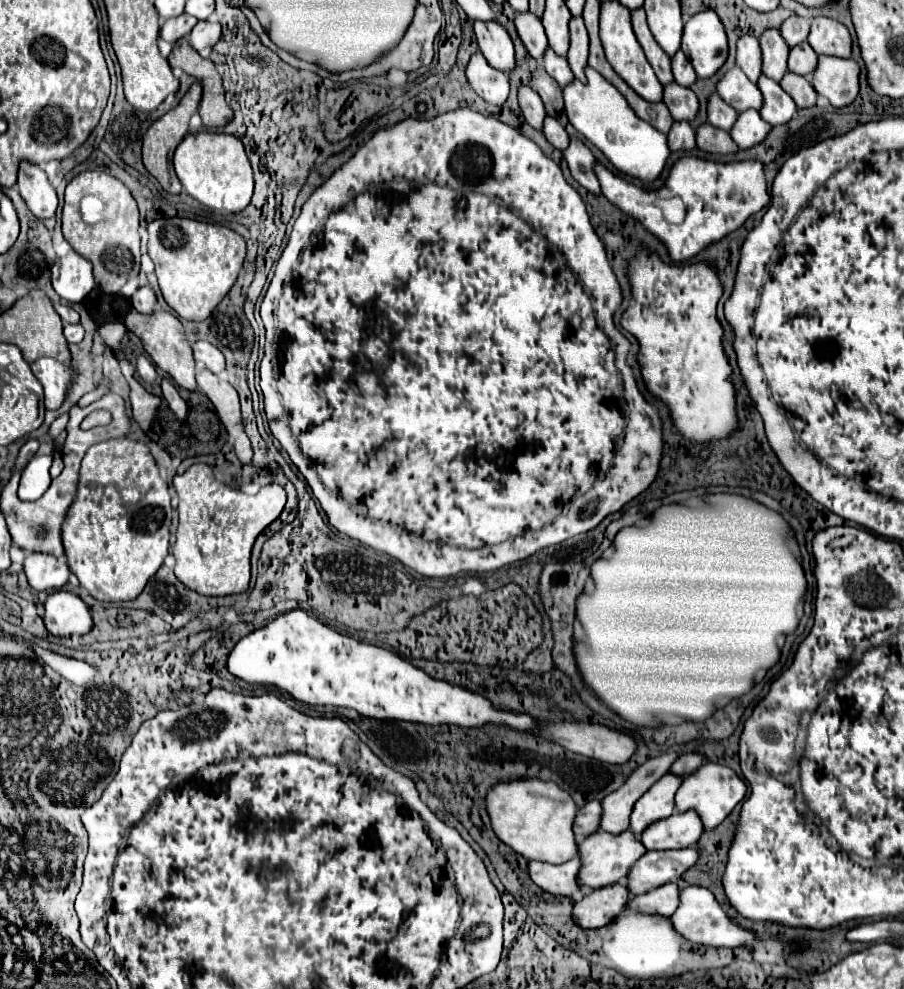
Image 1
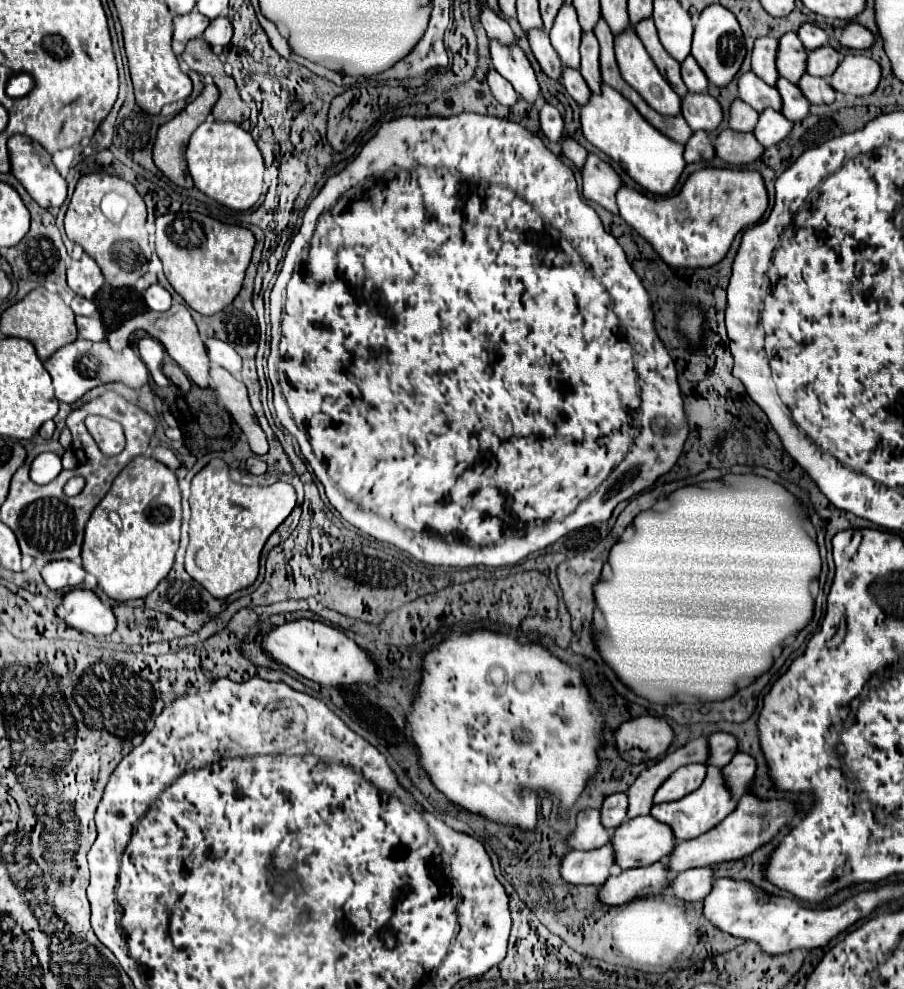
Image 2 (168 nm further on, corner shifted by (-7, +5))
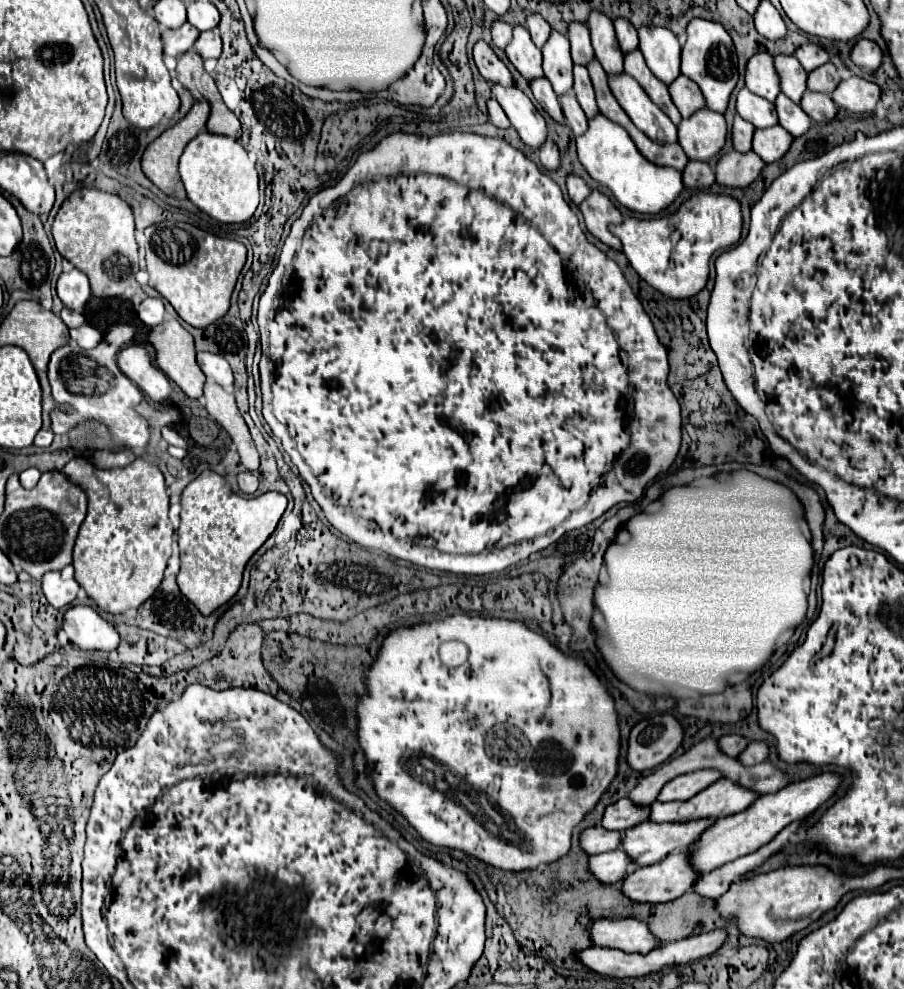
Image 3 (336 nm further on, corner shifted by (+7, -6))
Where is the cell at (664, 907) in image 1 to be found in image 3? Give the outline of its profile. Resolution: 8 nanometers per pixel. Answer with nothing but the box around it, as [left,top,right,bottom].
[694,822,800,900]

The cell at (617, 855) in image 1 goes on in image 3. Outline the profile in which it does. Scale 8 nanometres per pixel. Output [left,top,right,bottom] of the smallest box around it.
[622,820,712,866]

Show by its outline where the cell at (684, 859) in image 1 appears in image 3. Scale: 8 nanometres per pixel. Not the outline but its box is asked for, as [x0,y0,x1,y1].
[690,772,840,874]

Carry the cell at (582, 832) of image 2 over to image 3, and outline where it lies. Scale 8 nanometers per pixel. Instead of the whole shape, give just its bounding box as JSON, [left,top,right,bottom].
[580,826,622,854]

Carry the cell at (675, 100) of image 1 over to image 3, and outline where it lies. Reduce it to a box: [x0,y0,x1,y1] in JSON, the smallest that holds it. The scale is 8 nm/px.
[678,108,724,162]

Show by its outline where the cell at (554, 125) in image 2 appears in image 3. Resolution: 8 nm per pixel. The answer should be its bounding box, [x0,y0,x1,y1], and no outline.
[538,140,560,170]

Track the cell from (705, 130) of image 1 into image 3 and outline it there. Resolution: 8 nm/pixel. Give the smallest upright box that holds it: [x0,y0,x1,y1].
[716,152,764,186]

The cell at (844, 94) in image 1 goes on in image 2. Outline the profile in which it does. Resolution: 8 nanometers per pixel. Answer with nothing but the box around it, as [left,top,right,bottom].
[830,55,882,97]

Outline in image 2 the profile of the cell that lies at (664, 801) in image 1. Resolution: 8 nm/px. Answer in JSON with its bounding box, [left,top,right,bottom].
[654,765,706,803]

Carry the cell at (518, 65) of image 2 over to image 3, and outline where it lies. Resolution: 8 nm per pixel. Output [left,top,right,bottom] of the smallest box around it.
[490,84,546,150]

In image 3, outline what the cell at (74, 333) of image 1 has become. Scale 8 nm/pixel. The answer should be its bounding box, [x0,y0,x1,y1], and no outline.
[70,324,102,350]

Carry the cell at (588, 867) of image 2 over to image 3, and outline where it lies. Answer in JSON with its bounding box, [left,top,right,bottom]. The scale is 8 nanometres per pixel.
[588,848,632,886]

